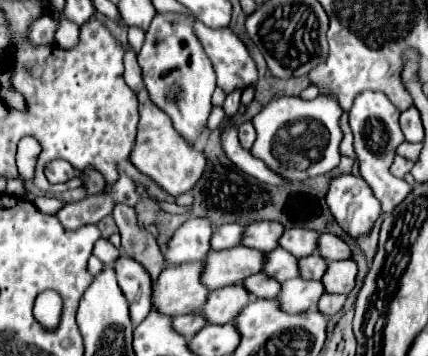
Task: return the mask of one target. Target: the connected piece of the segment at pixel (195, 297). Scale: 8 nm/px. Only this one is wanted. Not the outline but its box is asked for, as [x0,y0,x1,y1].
[152,261,208,317]

